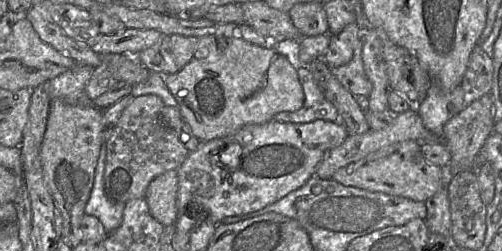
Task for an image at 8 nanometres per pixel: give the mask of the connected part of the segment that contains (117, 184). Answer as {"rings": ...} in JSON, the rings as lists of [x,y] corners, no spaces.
{"rings":[[[150,93],[134,97],[123,110],[106,144],[104,187],[110,200],[126,204],[133,199],[145,198],[147,187],[155,177],[170,170],[178,170],[189,155],[190,151],[179,140],[174,130],[161,122],[160,112],[164,106],[162,97]]]}

